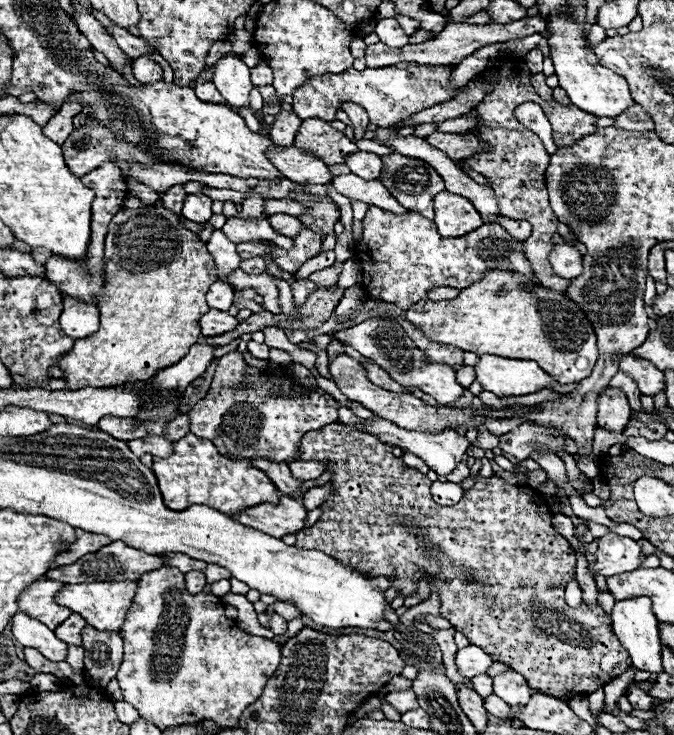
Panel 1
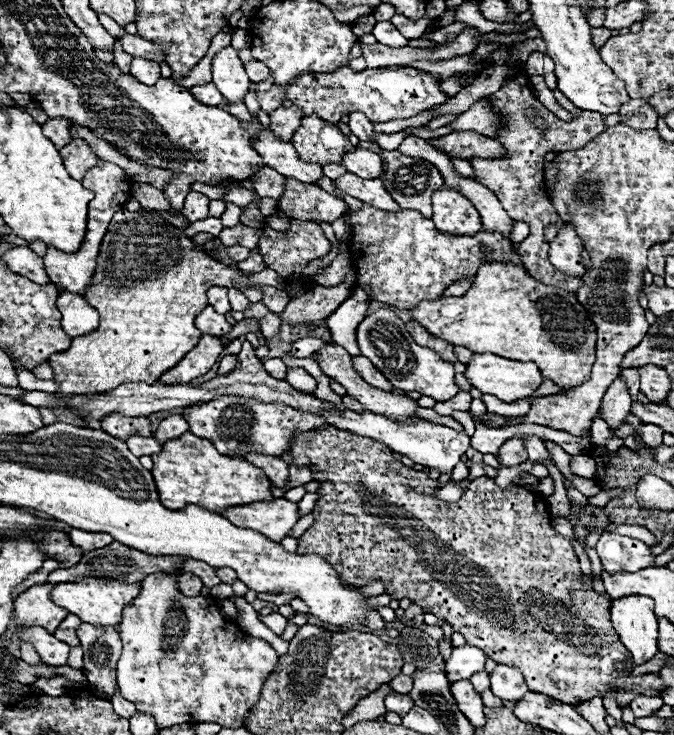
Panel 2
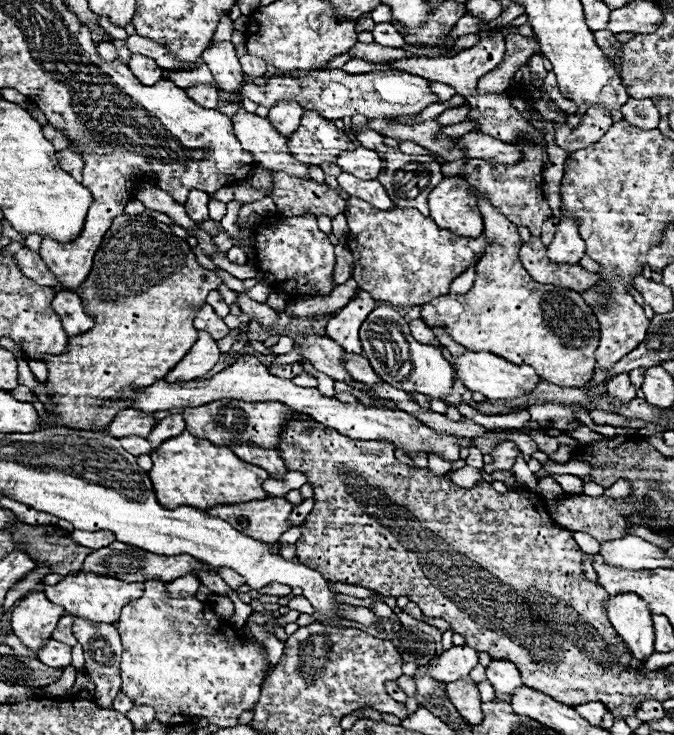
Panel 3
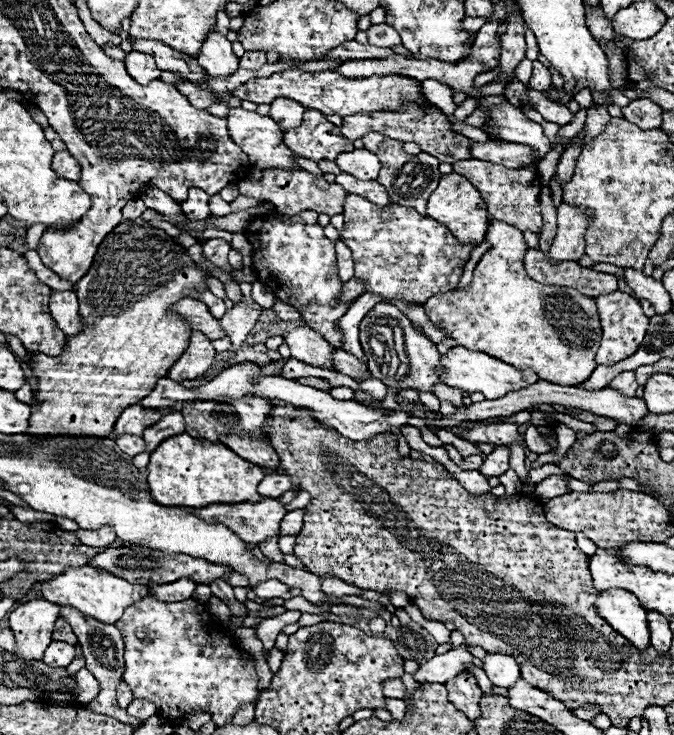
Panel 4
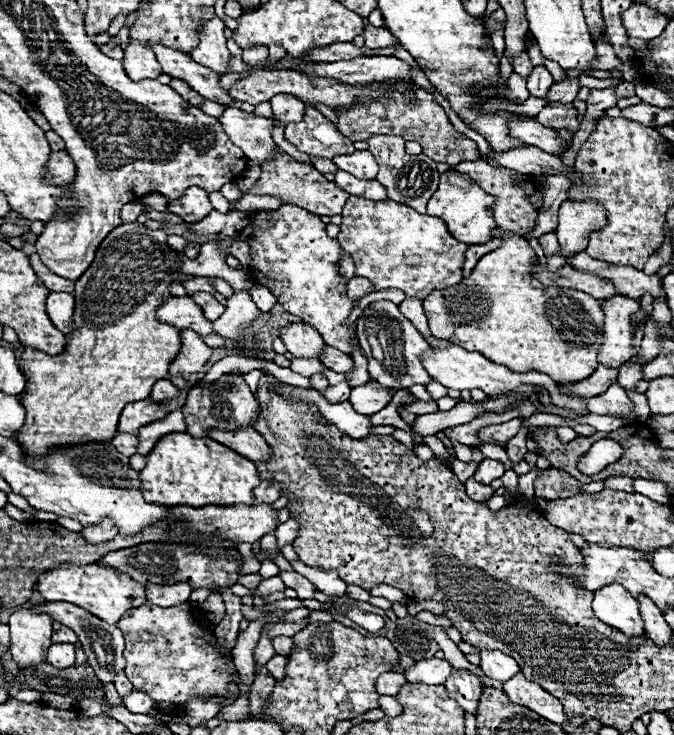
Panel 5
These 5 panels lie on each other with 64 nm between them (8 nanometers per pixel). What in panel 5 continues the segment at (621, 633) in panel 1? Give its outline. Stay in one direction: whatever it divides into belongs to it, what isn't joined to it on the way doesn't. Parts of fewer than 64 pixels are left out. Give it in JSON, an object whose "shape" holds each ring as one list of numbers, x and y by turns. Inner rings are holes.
{"shape":[[612,584,594,592,592,610,596,618,612,628,622,630,628,636,642,636,644,626,638,614,638,602,628,594,628,590]]}

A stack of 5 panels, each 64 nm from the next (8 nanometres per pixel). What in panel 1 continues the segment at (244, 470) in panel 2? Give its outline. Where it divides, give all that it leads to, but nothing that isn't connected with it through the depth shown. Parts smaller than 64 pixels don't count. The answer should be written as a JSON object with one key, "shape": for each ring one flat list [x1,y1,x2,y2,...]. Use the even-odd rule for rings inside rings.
{"shape":[[186,434,174,442,172,454,166,458,154,458,152,466,158,486,164,498,164,504,172,510,184,510,190,504,206,504,224,514,236,514,248,506,258,506,260,502,276,502,278,490,272,486,272,480,248,460,230,460,218,454,212,442]]}

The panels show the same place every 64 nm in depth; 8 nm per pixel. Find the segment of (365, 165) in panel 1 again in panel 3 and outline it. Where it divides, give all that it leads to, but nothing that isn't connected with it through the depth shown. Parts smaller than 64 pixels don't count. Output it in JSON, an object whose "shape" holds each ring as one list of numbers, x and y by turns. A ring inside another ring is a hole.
{"shape":[[356,148,352,154,340,154,336,164,348,172,354,174,360,180,374,180,380,174,380,158,374,150,368,148]]}

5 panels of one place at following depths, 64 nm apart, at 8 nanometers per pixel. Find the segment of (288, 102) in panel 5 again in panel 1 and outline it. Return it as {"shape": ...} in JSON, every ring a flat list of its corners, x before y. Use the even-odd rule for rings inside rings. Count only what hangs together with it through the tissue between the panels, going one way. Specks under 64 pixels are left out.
{"shape":[[280,110,276,114,276,120,270,126,270,138,278,146,292,146,292,138,296,136,296,130,300,128,300,118,296,118,294,112]]}

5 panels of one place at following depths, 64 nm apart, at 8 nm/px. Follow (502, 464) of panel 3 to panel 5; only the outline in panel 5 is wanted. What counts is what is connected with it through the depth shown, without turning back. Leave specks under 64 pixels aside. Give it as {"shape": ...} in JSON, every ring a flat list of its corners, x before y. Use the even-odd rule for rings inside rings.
{"shape":[[486,458,484,462,478,464,478,470,474,472,474,480,480,482,480,484,490,484,492,480,502,478,502,474,504,474,504,466,496,460]]}

